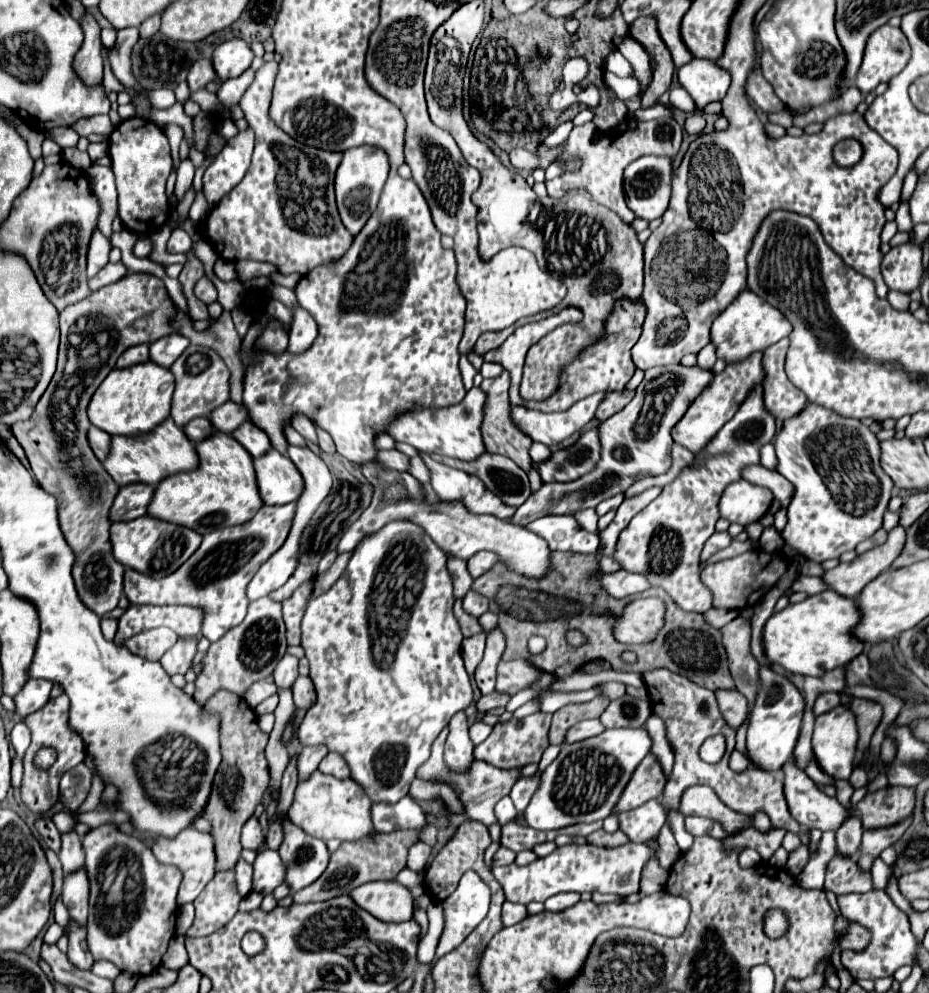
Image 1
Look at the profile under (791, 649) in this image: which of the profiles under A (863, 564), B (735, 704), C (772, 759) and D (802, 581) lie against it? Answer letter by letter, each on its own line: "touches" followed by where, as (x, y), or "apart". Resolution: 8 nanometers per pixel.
A: touches (841, 595)
B: apart
C: touches (779, 668)
D: touches (817, 592)

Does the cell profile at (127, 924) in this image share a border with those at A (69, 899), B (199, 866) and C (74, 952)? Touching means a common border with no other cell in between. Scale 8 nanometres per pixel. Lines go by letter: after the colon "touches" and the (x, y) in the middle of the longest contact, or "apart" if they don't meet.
A: touches (88, 896)
B: touches (169, 866)
C: touches (88, 945)

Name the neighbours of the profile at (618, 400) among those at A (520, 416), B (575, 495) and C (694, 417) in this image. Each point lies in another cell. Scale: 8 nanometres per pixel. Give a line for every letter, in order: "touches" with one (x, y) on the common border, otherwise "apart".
A: touches (599, 405)
B: touches (621, 409)
C: apart

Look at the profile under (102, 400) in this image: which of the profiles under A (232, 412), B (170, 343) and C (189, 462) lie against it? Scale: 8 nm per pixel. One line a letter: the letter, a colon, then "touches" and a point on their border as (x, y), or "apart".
A: apart
B: touches (158, 364)
C: touches (141, 434)

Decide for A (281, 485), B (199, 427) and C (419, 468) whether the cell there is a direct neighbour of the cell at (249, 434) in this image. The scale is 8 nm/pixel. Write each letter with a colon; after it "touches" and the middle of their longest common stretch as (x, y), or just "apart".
A: touches (262, 455)
B: apart
C: apart

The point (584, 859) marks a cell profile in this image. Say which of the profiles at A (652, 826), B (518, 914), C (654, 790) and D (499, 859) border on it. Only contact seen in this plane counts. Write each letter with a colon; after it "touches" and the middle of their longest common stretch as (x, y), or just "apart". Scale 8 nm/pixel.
A: touches (636, 842)
B: touches (515, 902)
C: apart
D: touches (503, 865)

